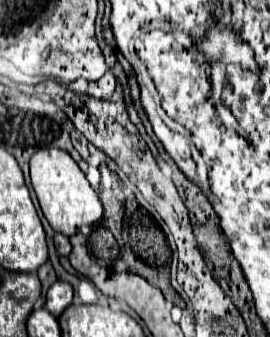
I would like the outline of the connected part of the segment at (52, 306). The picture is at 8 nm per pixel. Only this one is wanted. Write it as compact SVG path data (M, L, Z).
M55 281L55 283L49 287L49 291L47 291L45 309L47 309L51 315L59 317L59 315L63 313L63 309L65 309L67 305L71 305L71 301L73 301L73 287L71 287L69 283L65 283L65 281Z

